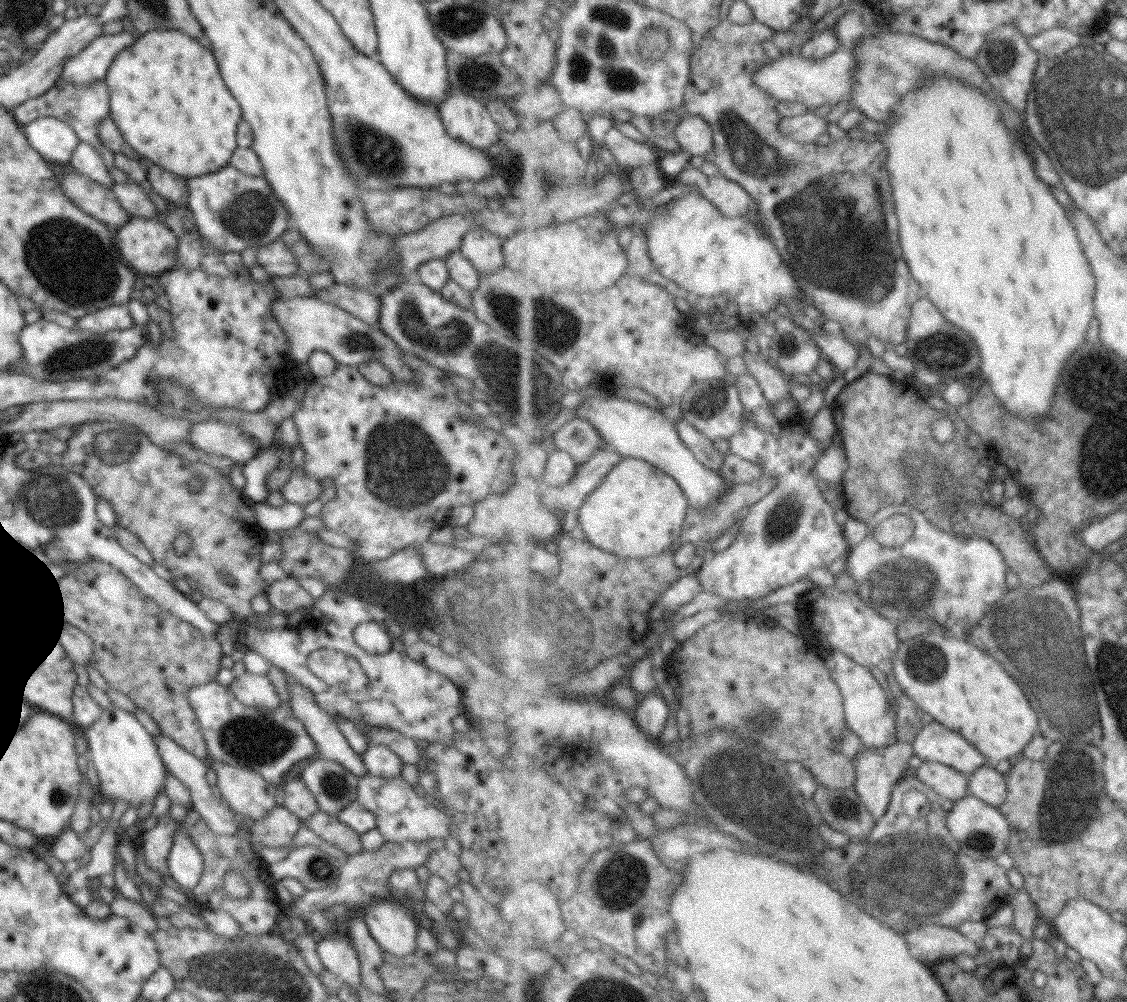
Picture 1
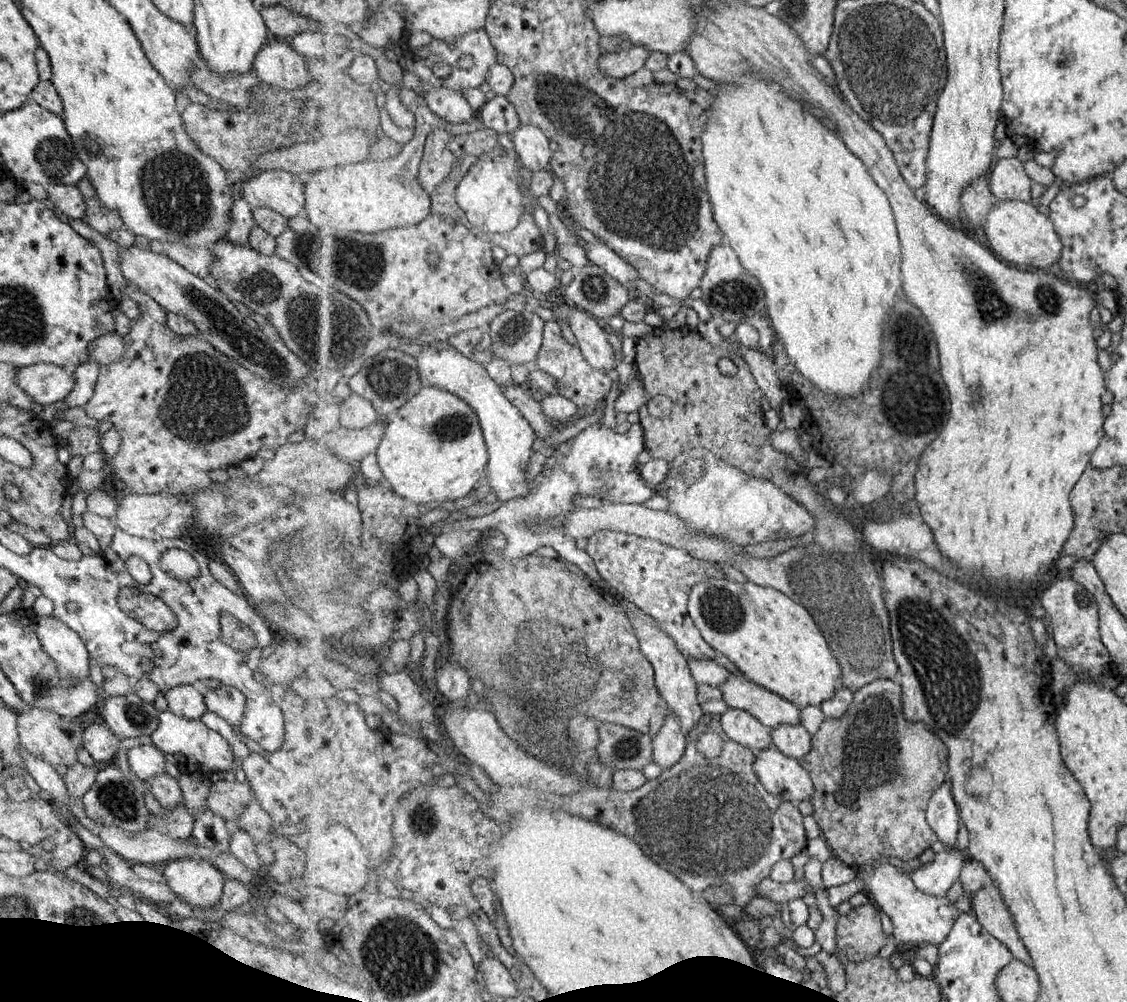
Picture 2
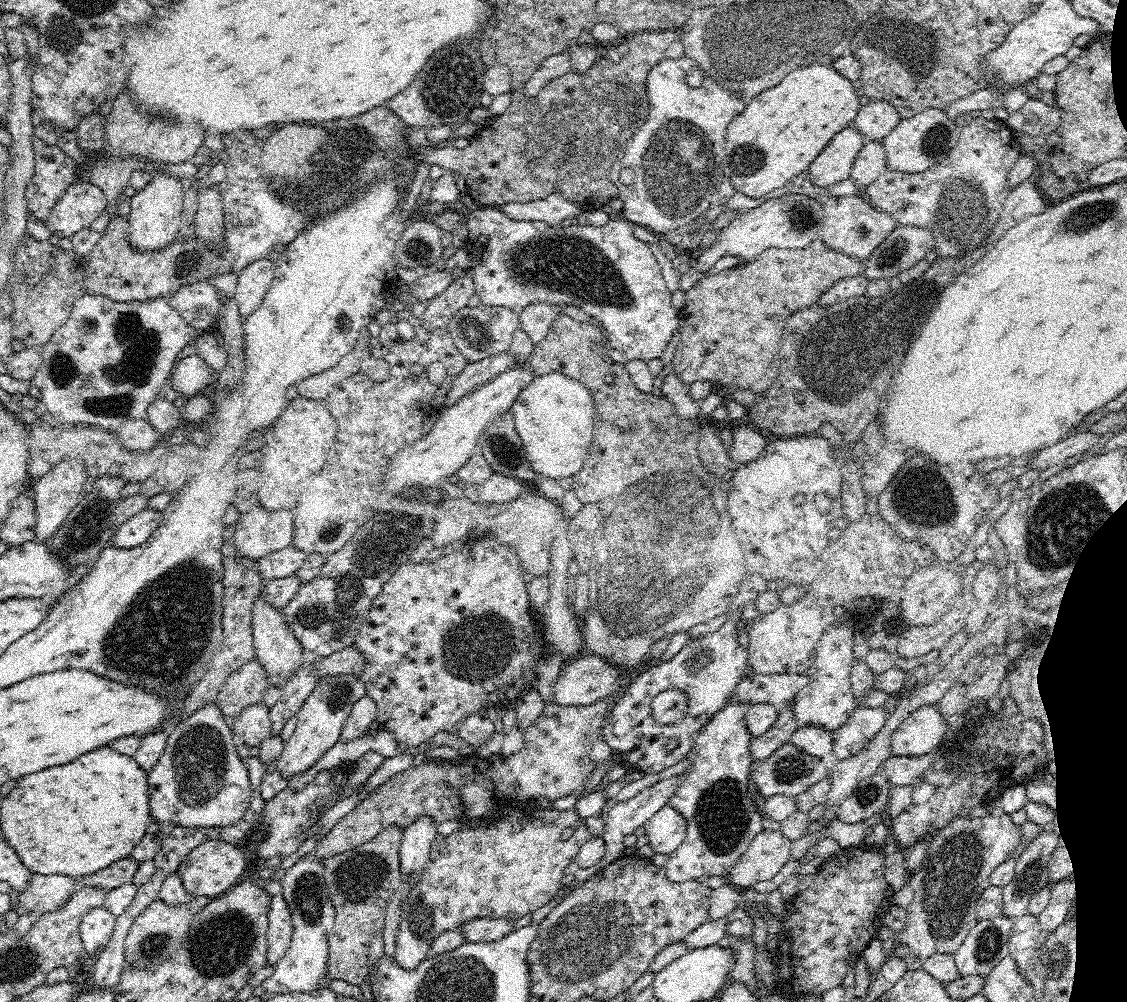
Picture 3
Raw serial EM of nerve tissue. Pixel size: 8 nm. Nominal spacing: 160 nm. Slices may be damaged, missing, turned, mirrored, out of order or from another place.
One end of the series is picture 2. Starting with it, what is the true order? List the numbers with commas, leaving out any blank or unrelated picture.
2, 1, 3

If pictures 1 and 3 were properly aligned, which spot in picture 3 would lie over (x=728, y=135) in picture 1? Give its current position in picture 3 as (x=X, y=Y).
(x=206, y=270)

